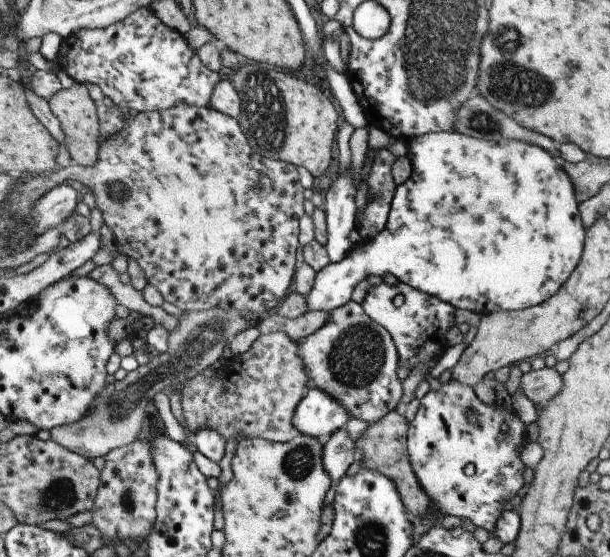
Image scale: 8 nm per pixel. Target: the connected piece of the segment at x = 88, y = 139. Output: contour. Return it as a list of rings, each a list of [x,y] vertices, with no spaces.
[[[74,82],[67,89],[60,89],[49,99],[51,110],[60,118],[60,127],[65,135],[65,147],[71,163],[88,167],[95,164],[98,147],[98,119],[94,113],[94,105],[86,93],[86,85]]]

